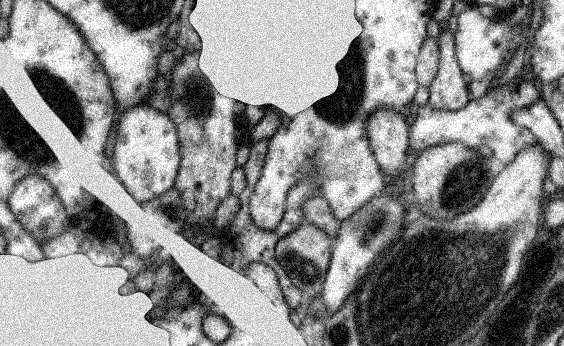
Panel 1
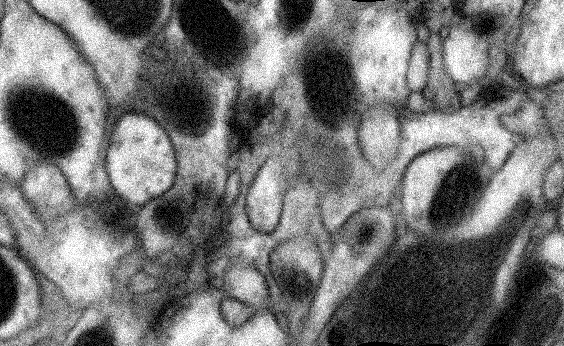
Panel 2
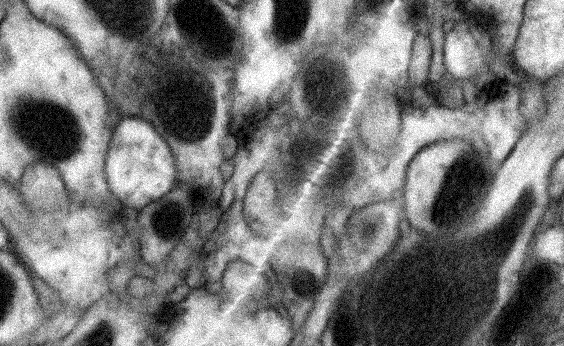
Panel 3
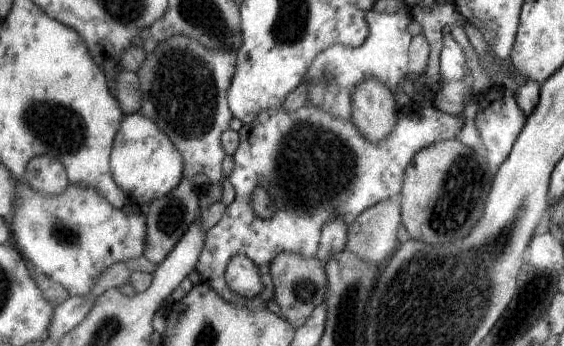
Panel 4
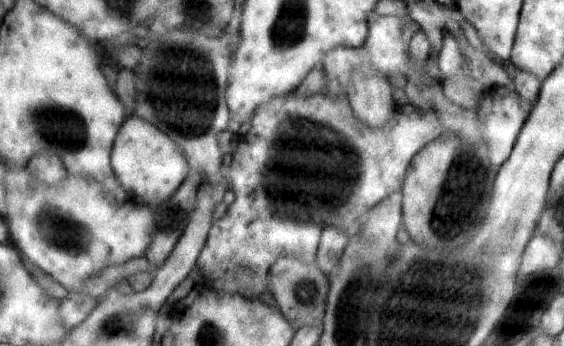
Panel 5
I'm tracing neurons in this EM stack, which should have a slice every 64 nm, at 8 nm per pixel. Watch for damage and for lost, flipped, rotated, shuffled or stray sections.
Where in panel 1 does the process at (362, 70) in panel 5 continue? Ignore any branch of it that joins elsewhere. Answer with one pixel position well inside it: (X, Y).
(388, 130)

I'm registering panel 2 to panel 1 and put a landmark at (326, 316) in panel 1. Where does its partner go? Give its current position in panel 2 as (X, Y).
(318, 322)

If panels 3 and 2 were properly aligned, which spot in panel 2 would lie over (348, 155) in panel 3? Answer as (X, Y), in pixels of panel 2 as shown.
(346, 160)

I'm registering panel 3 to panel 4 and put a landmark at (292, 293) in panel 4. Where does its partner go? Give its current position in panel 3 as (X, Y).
(295, 289)

